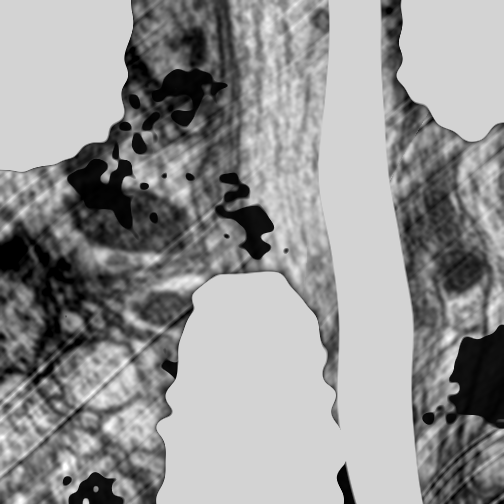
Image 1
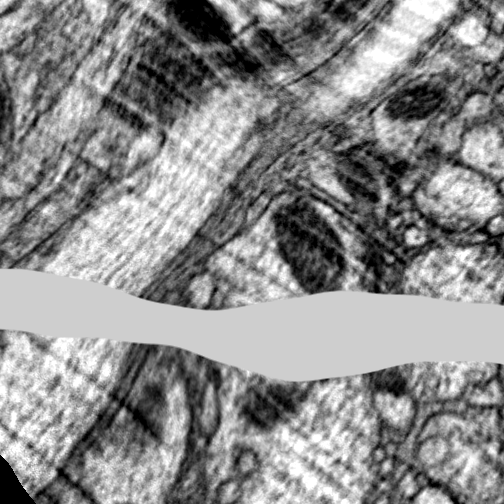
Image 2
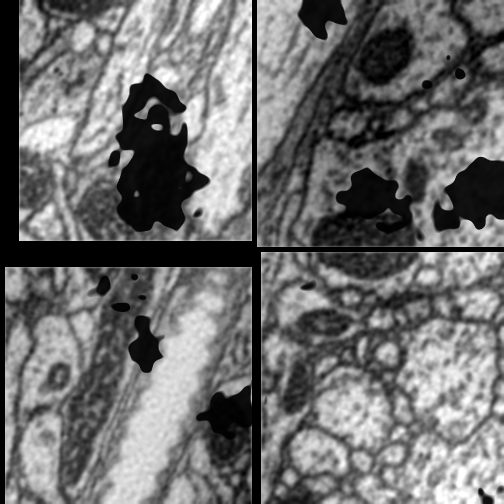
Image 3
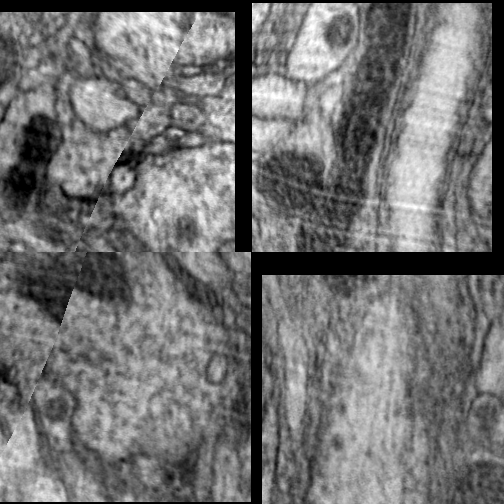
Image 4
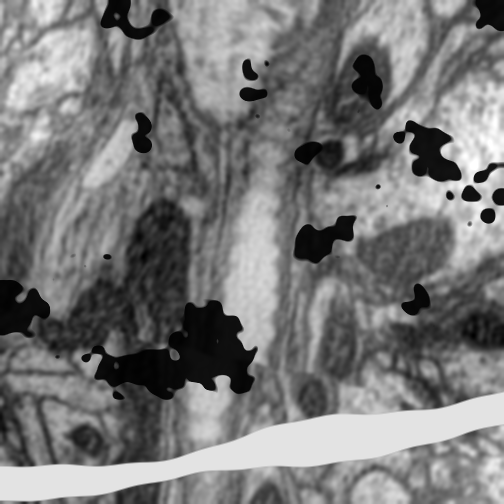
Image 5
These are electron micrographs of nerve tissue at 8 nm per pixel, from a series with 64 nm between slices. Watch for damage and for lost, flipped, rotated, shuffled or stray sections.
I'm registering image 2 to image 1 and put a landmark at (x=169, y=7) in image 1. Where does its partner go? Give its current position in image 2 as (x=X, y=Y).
(x=134, y=464)

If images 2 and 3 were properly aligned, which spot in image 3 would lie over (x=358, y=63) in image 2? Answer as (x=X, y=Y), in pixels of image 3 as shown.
(x=156, y=392)

